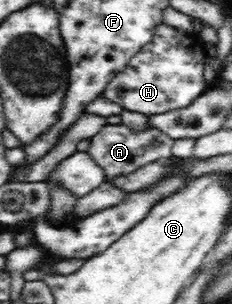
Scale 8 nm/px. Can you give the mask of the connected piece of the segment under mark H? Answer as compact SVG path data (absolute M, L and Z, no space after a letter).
M166 25L155 28L154 37L142 47L110 81L100 96L112 100L124 110L145 116L192 105L208 88L204 79L206 44L195 33L186 33Z

